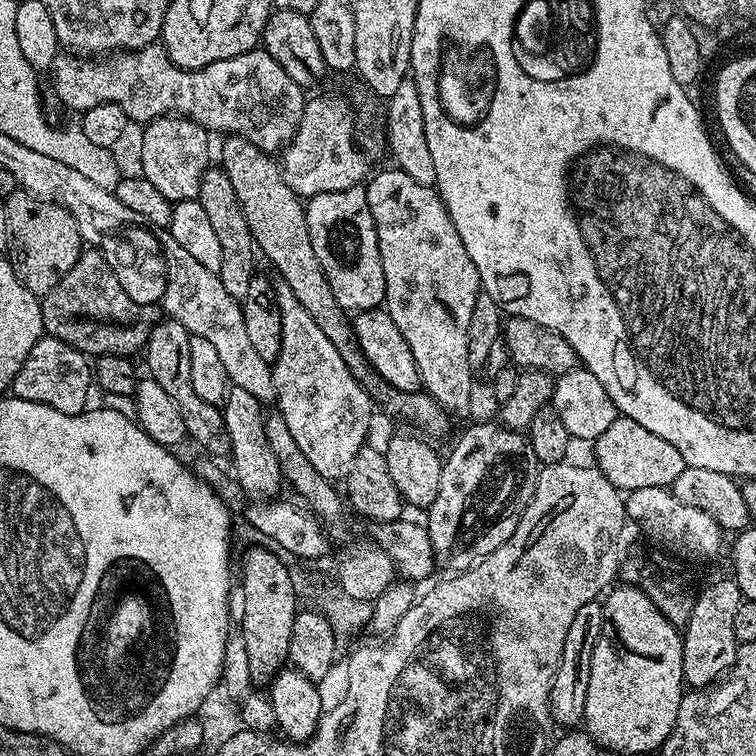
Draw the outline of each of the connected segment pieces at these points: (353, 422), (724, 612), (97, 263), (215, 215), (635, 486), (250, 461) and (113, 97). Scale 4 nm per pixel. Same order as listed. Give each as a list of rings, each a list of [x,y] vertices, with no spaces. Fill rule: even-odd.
[[[283,282],[276,284],[276,305],[282,314],[282,350],[278,358],[271,361],[272,377],[274,378],[274,390],[276,391],[275,407],[284,416],[286,427],[298,442],[302,454],[318,474],[322,474],[327,480],[340,482],[347,477],[350,466],[358,454],[358,450],[365,447],[368,436],[368,427],[372,424],[372,408],[374,401],[368,391],[361,386],[350,374],[346,362],[342,362],[342,354],[322,334],[322,329],[310,318],[310,310],[305,310],[298,298],[294,296],[294,290]]]
[[[732,578],[716,580],[709,588],[698,592],[694,610],[690,610],[690,618],[682,626],[684,642],[682,670],[684,683],[689,689],[709,687],[725,674],[731,673],[732,666],[736,663],[738,647],[734,638],[734,617],[741,599],[740,588]]]
[[[81,251],[80,256],[70,266],[68,273],[54,286],[54,290],[43,293],[40,300],[40,309],[42,310],[42,322],[47,335],[56,336],[62,342],[87,355],[95,358],[105,356],[106,354],[118,354],[119,356],[131,357],[132,352],[139,353],[148,343],[149,330],[151,325],[149,321],[142,319],[144,314],[143,307],[137,306],[125,294],[113,268],[111,268],[103,255],[99,252]]]
[[[210,166],[207,168],[204,172],[204,180],[200,183],[200,195],[198,199],[202,210],[206,210],[206,214],[210,218],[210,223],[218,238],[218,243],[222,246],[222,266],[219,271],[222,285],[224,285],[228,294],[232,295],[234,299],[241,301],[244,299],[246,289],[250,287],[253,276],[257,275],[256,256],[258,260],[258,252],[254,247],[252,231],[246,222],[246,214],[242,214],[242,206],[238,202],[238,194],[234,194],[234,186],[230,182],[230,178],[226,178],[223,168],[219,166]]]
[[[617,415],[614,422],[610,422],[607,430],[594,441],[596,448],[595,467],[610,481],[614,487],[625,493],[639,490],[643,487],[668,488],[682,474],[686,466],[682,454],[666,438],[658,438],[658,434],[650,434],[646,426],[638,426],[630,418]]]
[[[231,385],[228,393],[225,394],[222,411],[224,413],[224,425],[230,445],[230,461],[235,479],[241,484],[249,497],[252,498],[272,498],[276,492],[282,488],[282,475],[278,458],[274,456],[274,450],[270,448],[270,442],[266,440],[266,430],[264,429],[265,411],[262,408],[262,401],[254,398],[254,394],[249,394],[242,390],[242,386]]]
[[[163,43],[148,44],[144,48],[133,48],[131,52],[108,54],[103,58],[89,58],[75,54],[60,54],[50,69],[52,88],[56,96],[76,114],[90,110],[90,106],[117,104],[126,110],[129,121],[147,122],[160,116],[185,116],[202,126],[210,134],[224,132],[233,136],[245,136],[250,143],[269,154],[279,153],[294,138],[302,122],[306,103],[306,92],[274,62],[263,47],[251,48],[246,54],[234,58],[222,58],[222,62],[210,62],[201,68],[179,68],[166,54]]]

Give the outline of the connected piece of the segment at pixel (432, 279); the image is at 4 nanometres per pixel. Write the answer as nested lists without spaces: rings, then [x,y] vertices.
[[[395,166],[384,168],[373,175],[366,184],[366,202],[374,218],[374,230],[378,234],[378,254],[382,258],[382,274],[386,278],[386,294],[383,307],[390,314],[394,326],[402,330],[410,354],[414,354],[414,366],[418,366],[423,391],[444,407],[445,412],[464,412],[472,404],[472,372],[467,334],[475,300],[482,292],[480,275],[454,230],[454,222],[442,202],[439,192],[430,184],[414,182],[410,174]]]

